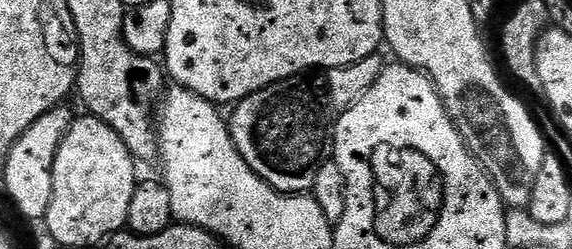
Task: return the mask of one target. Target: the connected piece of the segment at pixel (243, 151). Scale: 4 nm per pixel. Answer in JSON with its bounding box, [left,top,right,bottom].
[229,74,336,194]

